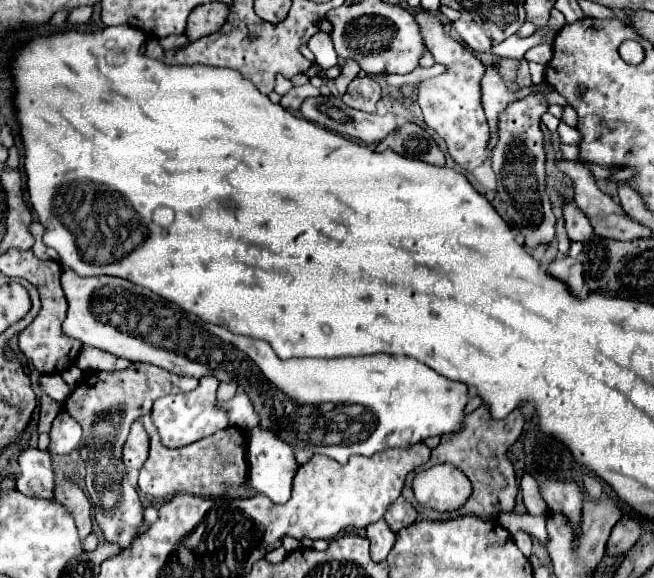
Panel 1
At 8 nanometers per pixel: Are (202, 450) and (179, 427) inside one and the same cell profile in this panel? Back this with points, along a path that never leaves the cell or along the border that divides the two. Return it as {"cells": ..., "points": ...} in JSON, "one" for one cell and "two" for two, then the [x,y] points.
{"cells":"two","points":[[151,413],[152,422],[158,431],[161,443],[166,448],[171,449],[192,445],[198,440],[206,439],[216,432],[229,428],[229,425]]}

